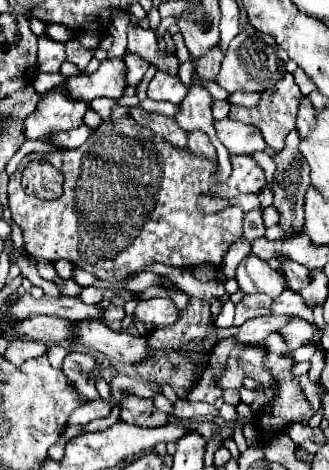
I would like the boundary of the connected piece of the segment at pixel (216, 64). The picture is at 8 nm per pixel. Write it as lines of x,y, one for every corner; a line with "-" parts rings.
214,47
208,55
204,55
204,59
196,59
194,61
196,77
200,81
216,81
222,59
224,59
224,55
222,55
222,51
218,47

